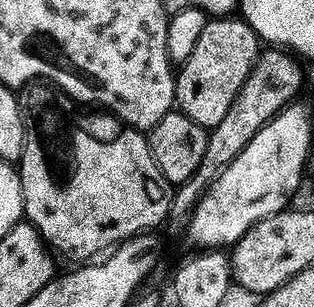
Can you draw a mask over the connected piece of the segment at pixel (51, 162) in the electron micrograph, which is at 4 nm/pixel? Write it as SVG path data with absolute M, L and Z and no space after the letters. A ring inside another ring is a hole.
M36 114L28 122L28 135L24 138L24 159L18 162L20 176L24 180L24 213L27 221L32 223L32 227L44 237L45 243L57 255L59 255L58 253L65 254L66 257L73 258L76 264L87 263L92 258L90 257L91 254L100 254L103 250L111 251L120 246L121 243L128 242L140 235L147 235L149 232L156 232L156 229L164 221L166 223L169 221L174 187L171 182L166 180L166 176L162 176L162 168L158 168L156 157L152 154L151 141L138 130L128 128L123 132L125 134L118 135L113 142L103 142L100 138L91 138L90 135L83 134L80 130L76 130L73 134L68 134L63 138L60 135L60 118L56 114Z

